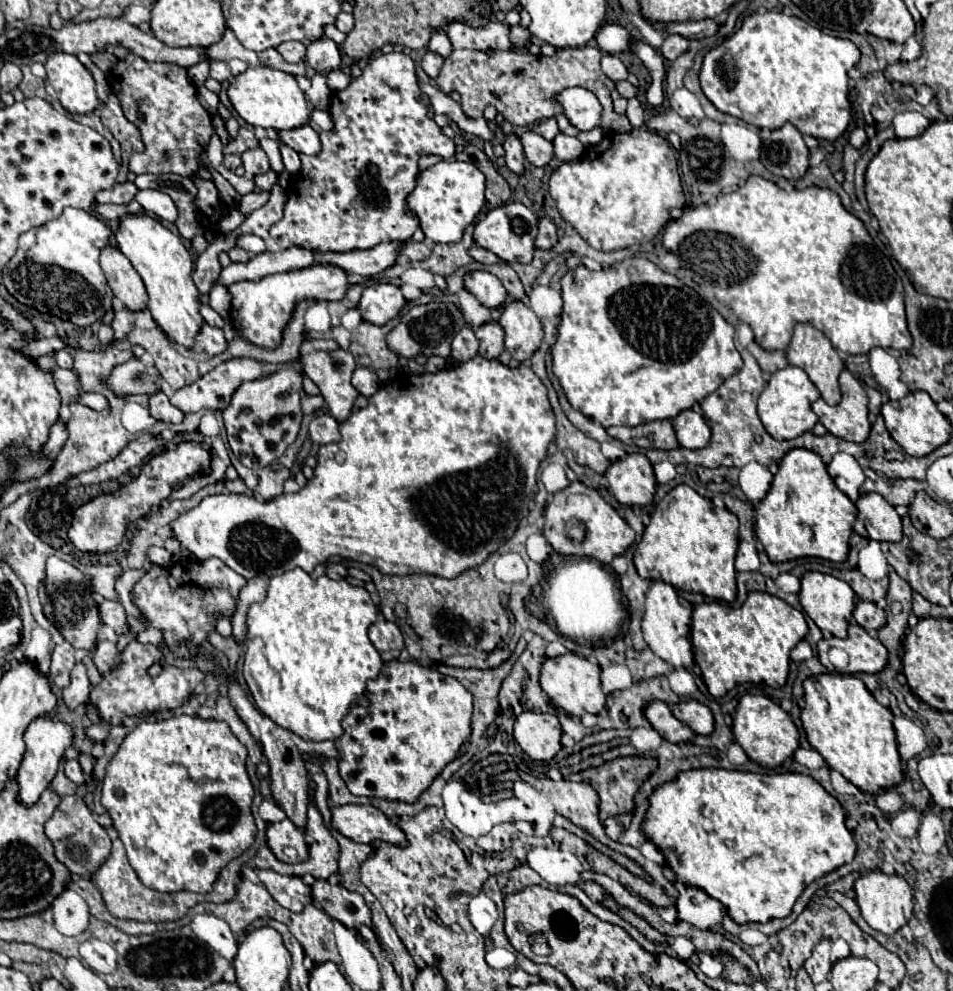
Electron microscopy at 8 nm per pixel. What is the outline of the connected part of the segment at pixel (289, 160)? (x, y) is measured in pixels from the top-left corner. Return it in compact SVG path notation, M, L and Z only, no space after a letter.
M281 143L281 157L283 157L283 165L287 173L297 173L301 169L301 161L299 161L299 153L293 151L291 147Z

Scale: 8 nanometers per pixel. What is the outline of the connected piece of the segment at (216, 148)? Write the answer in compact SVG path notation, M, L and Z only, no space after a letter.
M213 135L211 143L209 143L209 149L207 149L207 159L209 159L211 165L219 165L219 163L221 163L221 159L223 159L223 155L221 155L221 145L223 145L221 139Z

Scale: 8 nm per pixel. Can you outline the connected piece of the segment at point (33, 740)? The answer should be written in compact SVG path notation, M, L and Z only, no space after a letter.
M37 717L37 721L31 721L29 729L25 731L25 755L21 761L21 767L17 771L17 783L19 783L19 801L33 805L41 793L49 787L51 779L57 773L59 761L63 759L65 751L71 747L73 743L73 727L53 719L53 717Z

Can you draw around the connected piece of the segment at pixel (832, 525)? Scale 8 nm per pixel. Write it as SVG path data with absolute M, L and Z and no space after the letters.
M791 449L779 463L779 471L771 483L767 497L759 503L755 515L755 535L763 543L771 563L783 563L799 557L821 557L829 561L845 561L849 553L849 537L857 519L857 507L841 493L827 473L821 457L809 449Z

